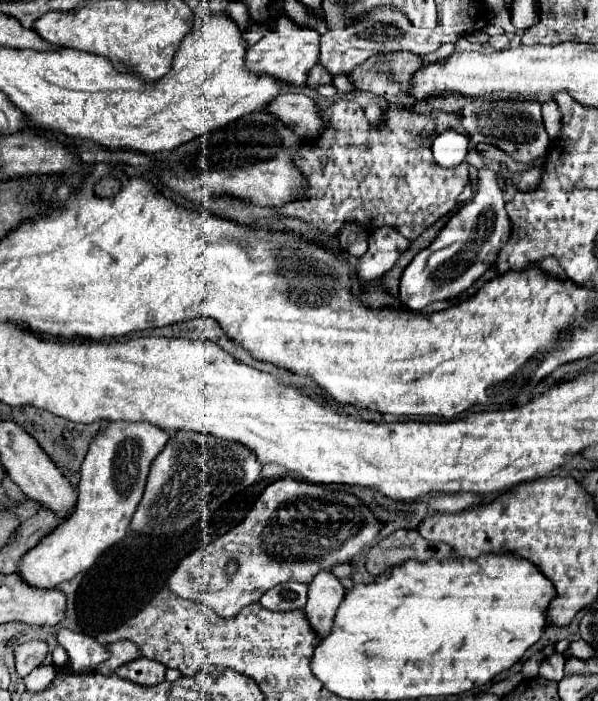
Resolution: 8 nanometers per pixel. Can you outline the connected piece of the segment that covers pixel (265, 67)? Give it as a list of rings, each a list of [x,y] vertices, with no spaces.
[[[283,13],[277,17],[277,23],[269,31],[269,35],[249,47],[247,57],[245,57],[245,65],[253,73],[265,73],[265,75],[281,79],[285,83],[305,85],[311,67],[319,61],[319,41],[321,41],[321,35],[315,29],[299,27],[295,21],[291,21]]]

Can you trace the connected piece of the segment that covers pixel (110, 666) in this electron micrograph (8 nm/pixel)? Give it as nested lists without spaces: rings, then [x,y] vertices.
[[[117,641],[111,645],[111,657],[107,661],[103,661],[97,671],[103,675],[113,675],[121,665],[135,661],[137,657],[143,657],[139,647],[133,645],[131,641]]]

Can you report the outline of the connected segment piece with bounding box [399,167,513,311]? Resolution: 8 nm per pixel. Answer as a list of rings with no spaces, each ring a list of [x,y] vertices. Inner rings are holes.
[[[481,167],[477,195],[449,217],[431,247],[419,251],[403,271],[399,295],[403,295],[405,305],[413,311],[421,311],[433,301],[445,301],[467,291],[495,263],[511,231],[513,225],[507,217],[503,193],[495,181],[495,171],[491,167]]]

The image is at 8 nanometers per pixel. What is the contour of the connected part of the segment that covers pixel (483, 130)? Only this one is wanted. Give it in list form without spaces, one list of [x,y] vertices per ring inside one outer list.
[[[475,99],[461,109],[463,133],[471,143],[491,143],[503,151],[513,161],[533,163],[543,157],[549,147],[549,137],[541,119],[541,105],[537,101],[487,101]]]

